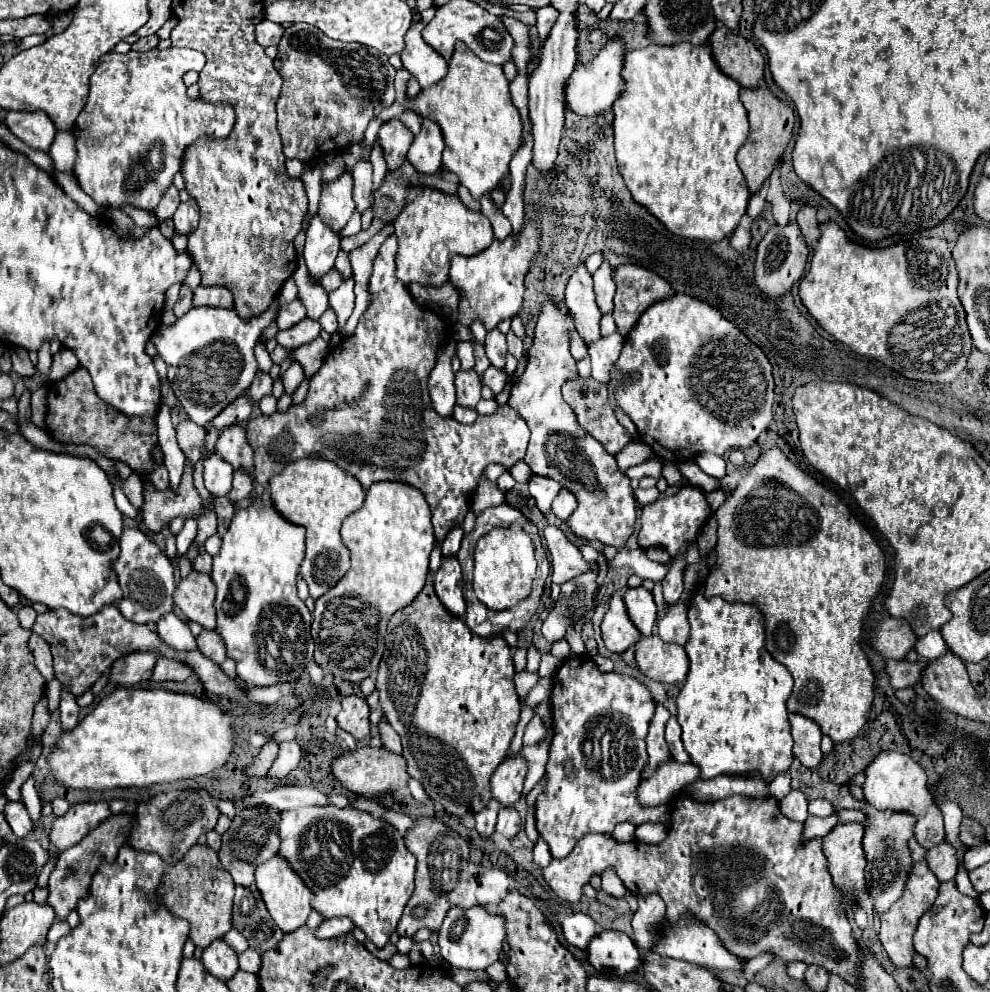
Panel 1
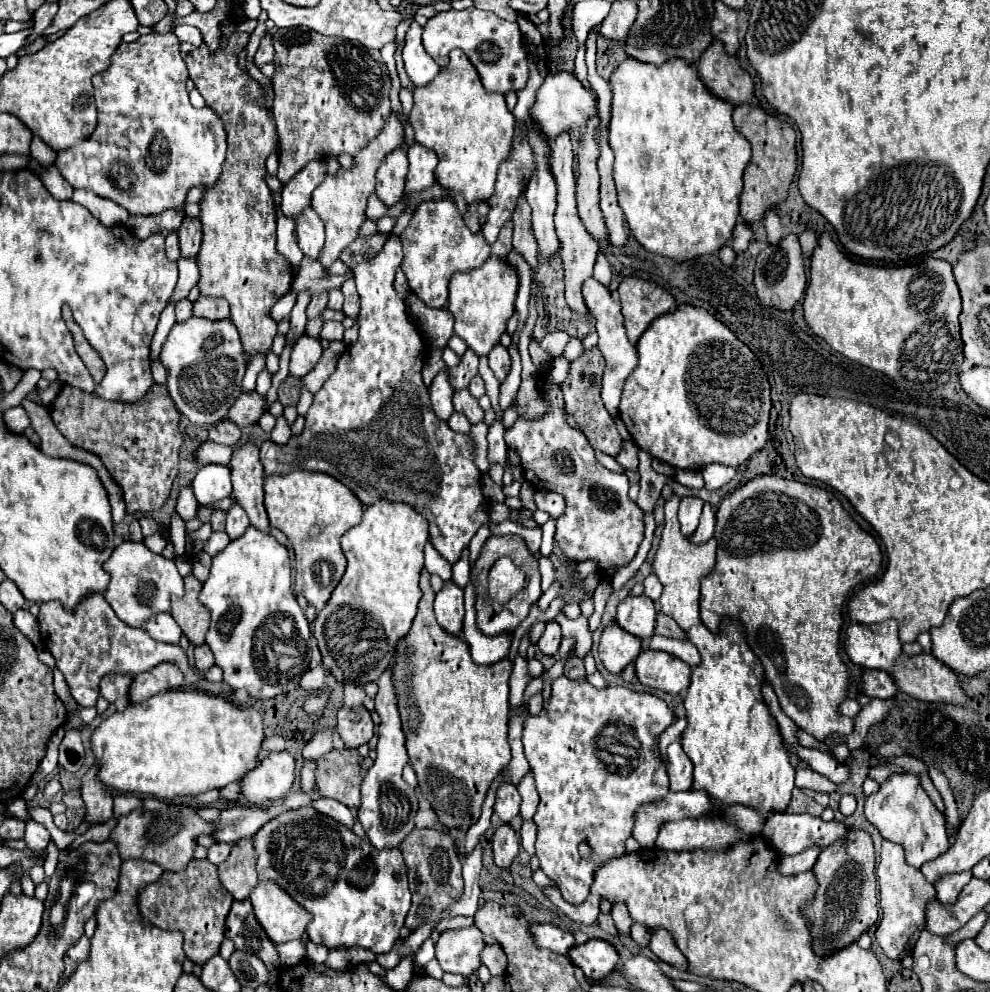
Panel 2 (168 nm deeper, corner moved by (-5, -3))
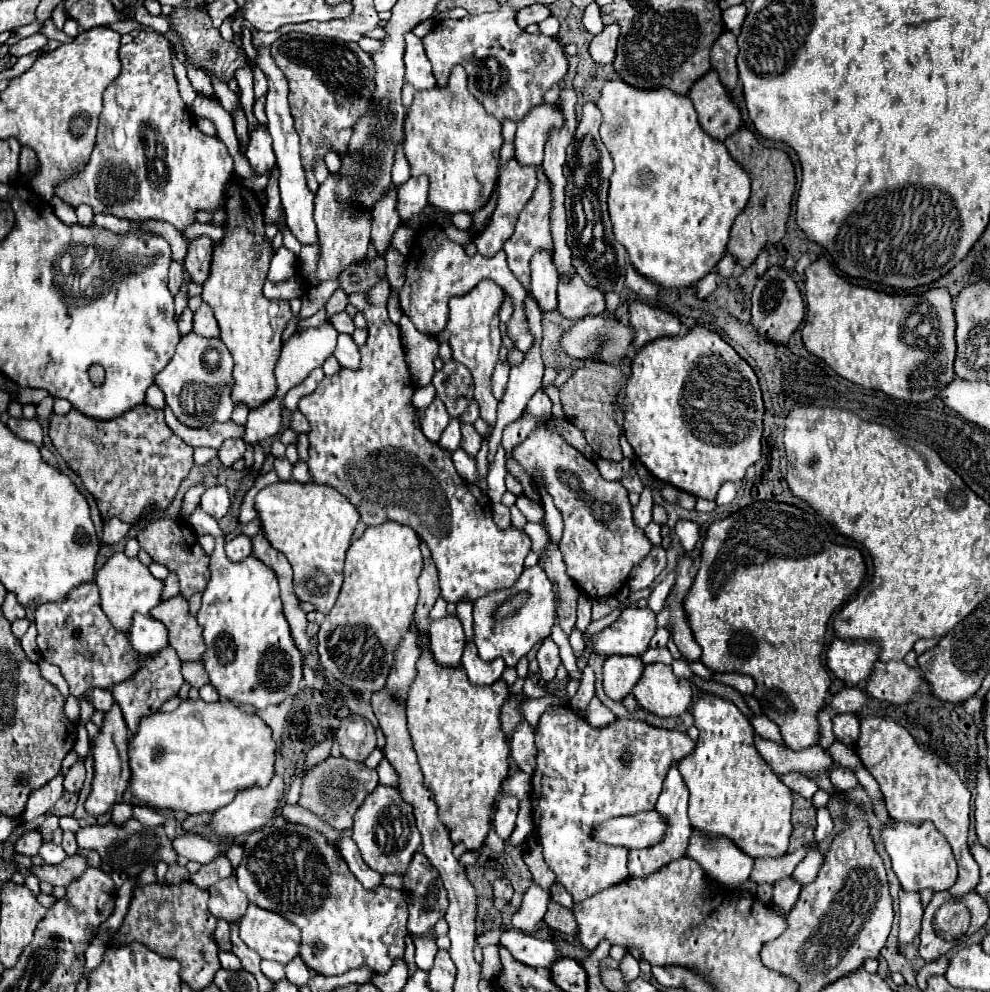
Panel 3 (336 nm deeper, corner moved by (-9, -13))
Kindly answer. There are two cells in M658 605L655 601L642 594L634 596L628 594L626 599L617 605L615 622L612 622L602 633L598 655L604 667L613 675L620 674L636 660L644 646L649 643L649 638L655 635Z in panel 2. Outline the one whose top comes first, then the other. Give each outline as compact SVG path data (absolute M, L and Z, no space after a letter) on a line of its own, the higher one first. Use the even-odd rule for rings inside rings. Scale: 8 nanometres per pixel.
M628 594L617 605L615 622L624 632L632 634L646 645L649 638L655 635L657 612L658 605L647 595Z
M612 622L602 633L598 645L598 655L604 667L613 675L620 674L636 660L644 648L642 640L632 636Z

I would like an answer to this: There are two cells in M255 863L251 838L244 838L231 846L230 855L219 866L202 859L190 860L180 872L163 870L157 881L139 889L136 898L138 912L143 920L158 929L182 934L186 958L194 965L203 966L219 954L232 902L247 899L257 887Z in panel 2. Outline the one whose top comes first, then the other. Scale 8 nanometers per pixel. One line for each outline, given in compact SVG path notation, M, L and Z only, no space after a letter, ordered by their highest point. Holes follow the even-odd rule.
M244 838L231 846L231 853L217 866L222 886L235 901L247 899L257 887L256 854L251 838Z
M208 859L190 860L190 863L180 872L165 871L154 883L141 886L137 893L136 903L138 912L148 924L158 929L169 932L178 931L183 936L183 948L186 958L194 965L204 965L209 959L219 954L222 940L225 938L225 922L232 902L235 901L227 889L222 886L218 877L217 865L213 865Z

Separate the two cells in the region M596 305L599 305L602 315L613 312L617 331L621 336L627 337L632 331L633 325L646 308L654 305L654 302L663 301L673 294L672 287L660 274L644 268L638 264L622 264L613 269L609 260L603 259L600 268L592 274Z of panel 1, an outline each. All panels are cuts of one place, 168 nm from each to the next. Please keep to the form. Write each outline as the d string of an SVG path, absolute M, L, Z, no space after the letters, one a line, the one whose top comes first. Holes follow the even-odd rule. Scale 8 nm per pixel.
M603 259L600 268L592 274L596 305L599 305L602 315L613 311L616 284L614 281L614 269L610 266L609 260Z
M622 264L614 269L614 281L616 294L614 296L613 318L617 324L617 331L621 336L627 337L632 331L633 325L646 308L654 305L654 302L663 301L673 294L672 287L660 274L644 268L638 264Z

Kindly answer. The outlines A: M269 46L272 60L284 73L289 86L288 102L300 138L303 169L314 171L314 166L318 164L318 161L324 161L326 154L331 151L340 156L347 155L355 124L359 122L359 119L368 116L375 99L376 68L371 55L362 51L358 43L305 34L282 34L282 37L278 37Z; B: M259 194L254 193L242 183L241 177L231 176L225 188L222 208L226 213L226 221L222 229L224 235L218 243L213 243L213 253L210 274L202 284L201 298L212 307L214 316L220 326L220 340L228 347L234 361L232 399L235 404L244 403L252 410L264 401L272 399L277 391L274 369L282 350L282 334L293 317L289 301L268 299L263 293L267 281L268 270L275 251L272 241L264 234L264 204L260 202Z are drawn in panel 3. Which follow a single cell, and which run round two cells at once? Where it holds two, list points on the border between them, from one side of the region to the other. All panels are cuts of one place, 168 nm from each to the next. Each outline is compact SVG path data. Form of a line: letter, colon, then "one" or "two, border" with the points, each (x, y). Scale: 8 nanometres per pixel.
A: one
B: one

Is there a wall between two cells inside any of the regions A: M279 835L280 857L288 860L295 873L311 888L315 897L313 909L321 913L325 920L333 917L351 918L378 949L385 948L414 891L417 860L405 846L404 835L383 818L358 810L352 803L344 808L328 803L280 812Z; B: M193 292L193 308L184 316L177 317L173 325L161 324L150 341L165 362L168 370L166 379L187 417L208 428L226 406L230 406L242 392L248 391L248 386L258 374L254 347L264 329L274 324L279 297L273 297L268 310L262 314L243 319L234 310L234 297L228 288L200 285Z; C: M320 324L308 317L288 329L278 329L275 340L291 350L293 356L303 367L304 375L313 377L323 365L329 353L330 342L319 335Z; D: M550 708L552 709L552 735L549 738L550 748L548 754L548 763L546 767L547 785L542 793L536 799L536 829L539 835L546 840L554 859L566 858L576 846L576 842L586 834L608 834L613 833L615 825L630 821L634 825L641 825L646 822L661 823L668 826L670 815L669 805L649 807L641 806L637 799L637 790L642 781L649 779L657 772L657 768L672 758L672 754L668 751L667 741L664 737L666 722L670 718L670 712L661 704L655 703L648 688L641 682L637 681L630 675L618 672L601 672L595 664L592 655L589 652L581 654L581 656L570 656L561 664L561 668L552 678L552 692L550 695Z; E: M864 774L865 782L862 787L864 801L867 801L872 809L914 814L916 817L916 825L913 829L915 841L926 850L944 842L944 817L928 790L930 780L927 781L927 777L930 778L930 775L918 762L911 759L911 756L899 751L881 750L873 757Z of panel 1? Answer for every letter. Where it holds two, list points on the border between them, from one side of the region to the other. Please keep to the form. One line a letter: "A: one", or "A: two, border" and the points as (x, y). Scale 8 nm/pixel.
A: one
B: two, border (193, 307), (197, 305), (210, 305), (233, 309)
C: two, border (318, 335), (304, 343), (291, 350)
D: two, border (656, 703), (644, 738), (647, 759), (639, 774), (641, 781)
E: one

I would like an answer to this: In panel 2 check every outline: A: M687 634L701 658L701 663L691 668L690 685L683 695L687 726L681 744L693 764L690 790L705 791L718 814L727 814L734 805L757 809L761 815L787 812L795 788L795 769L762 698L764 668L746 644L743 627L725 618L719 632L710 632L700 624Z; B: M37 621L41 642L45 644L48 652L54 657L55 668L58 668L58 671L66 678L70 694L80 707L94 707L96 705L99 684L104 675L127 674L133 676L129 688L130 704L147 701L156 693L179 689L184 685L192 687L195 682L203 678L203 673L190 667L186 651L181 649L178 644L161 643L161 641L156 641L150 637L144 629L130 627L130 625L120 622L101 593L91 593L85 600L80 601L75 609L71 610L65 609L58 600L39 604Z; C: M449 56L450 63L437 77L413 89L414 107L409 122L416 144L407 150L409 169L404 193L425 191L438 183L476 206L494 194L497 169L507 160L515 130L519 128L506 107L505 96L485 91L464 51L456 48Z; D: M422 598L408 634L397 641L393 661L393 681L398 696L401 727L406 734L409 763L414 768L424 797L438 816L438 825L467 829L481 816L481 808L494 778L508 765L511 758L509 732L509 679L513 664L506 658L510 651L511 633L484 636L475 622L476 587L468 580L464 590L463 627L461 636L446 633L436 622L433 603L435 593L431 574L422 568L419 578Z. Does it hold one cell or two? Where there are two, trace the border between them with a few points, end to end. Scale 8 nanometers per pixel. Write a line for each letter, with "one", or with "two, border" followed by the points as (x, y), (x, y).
A: one
B: two, border (133, 676), (164, 661), (171, 661), (180, 670), (185, 684)
C: two, border (416, 144), (429, 148), (437, 156), (437, 163), (434, 169), (436, 182)
D: two, border (461, 636), (467, 645), (471, 658), (478, 664), (491, 664), (505, 658)

